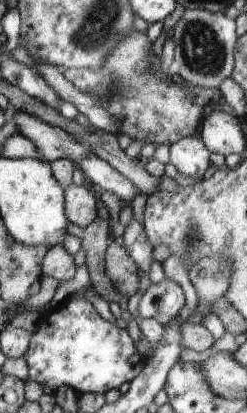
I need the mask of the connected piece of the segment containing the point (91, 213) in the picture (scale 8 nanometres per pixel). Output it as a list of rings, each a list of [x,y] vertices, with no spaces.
[[[72,182],[65,190],[67,220],[83,229],[98,216],[95,195],[86,187],[85,184],[79,186]]]

